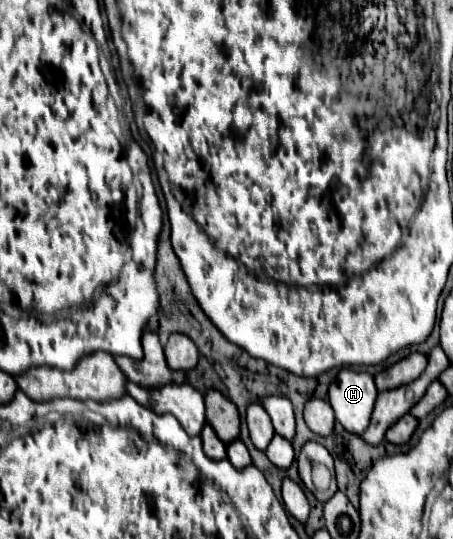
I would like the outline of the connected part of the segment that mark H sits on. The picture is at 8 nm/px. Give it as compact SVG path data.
M342 368L330 384L328 400L334 408L336 420L354 434L364 434L370 424L374 402L378 396L374 378L368 372L354 372Z

